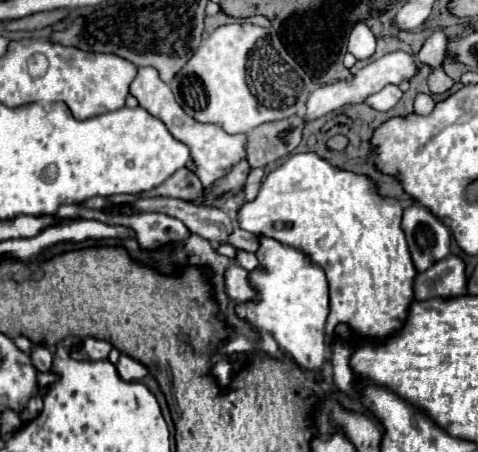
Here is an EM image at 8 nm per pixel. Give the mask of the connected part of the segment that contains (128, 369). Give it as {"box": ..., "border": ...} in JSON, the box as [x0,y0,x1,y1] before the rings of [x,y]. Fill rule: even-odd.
{"box":[115,354,147,382],"border":[[[125,354],[119,356],[119,362],[115,366],[117,366],[119,376],[123,380],[127,380],[127,382],[129,380],[141,380],[147,374],[147,368],[141,362],[137,362],[137,360],[133,360],[133,358],[125,356]]]}

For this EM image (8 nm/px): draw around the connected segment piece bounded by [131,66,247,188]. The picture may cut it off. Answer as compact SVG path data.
M141 66L137 70L137 76L131 82L131 94L137 98L139 106L143 106L153 116L161 118L165 122L165 126L169 128L169 132L191 148L191 158L197 164L195 174L199 176L199 180L203 182L205 188L211 188L217 180L221 180L221 176L225 176L225 172L229 172L229 168L233 168L233 164L247 160L247 156L245 156L245 136L247 134L229 136L219 124L197 124L197 120L193 120L189 114L185 114L185 110L177 104L171 88L161 80L161 76L155 68Z

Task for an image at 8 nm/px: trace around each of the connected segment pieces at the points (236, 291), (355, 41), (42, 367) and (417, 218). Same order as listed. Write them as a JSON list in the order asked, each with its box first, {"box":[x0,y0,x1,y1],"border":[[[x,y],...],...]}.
[{"box":[227,264,257,302],"border":[[[231,264],[231,268],[227,270],[227,294],[239,302],[245,300],[253,300],[253,296],[257,296],[257,292],[253,292],[253,286],[249,284],[249,272],[237,264]]]},{"box":[347,24,375,60],"border":[[[353,24],[347,40],[347,50],[357,58],[365,60],[375,52],[375,36],[367,24]]]},{"box":[31,346,53,372],"border":[[[35,346],[35,348],[33,348],[33,354],[31,354],[31,360],[33,360],[33,366],[35,366],[39,372],[51,372],[53,354],[51,354],[47,348]]]},{"box":[401,204,449,272],"border":[[[419,204],[407,206],[403,212],[401,228],[407,236],[409,252],[417,272],[425,272],[437,260],[449,256],[449,230],[427,208]]]}]

